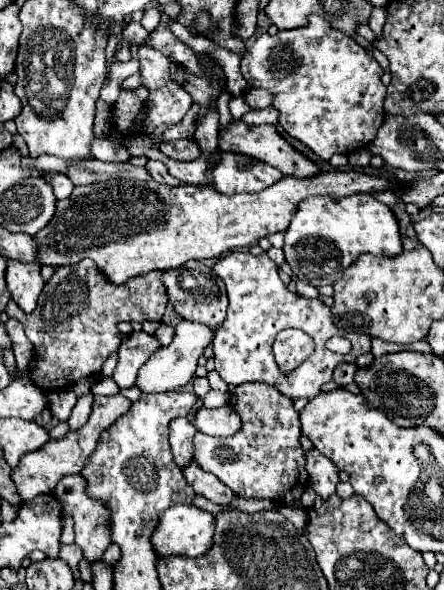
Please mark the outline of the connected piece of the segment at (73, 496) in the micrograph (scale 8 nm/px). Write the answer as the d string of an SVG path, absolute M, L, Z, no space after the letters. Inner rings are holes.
M79 474L61 478L55 498L75 520L75 544L83 550L83 558L89 564L101 562L111 540L107 538L107 530L99 530L99 506L91 506L91 498L83 494L83 478Z

